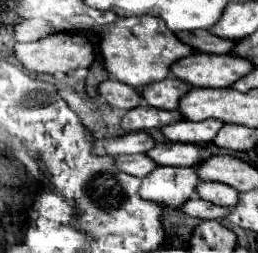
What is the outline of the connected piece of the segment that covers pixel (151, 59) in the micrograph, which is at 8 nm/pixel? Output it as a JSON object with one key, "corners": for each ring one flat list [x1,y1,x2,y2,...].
{"corners":[[153,16,119,18,107,28,101,26,97,30,97,36,99,36,99,52,103,56,103,68,115,80,129,84,135,90,143,88,145,84,167,78,169,66,175,60,193,54,193,50,187,48,187,44,177,40,177,36,163,24,163,20,155,20]]}

